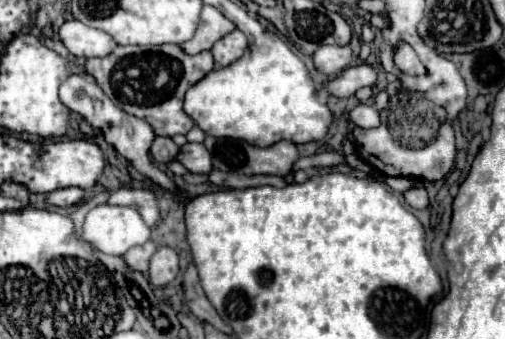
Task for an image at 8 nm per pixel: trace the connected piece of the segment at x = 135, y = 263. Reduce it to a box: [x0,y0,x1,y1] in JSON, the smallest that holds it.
[123,241,157,273]

